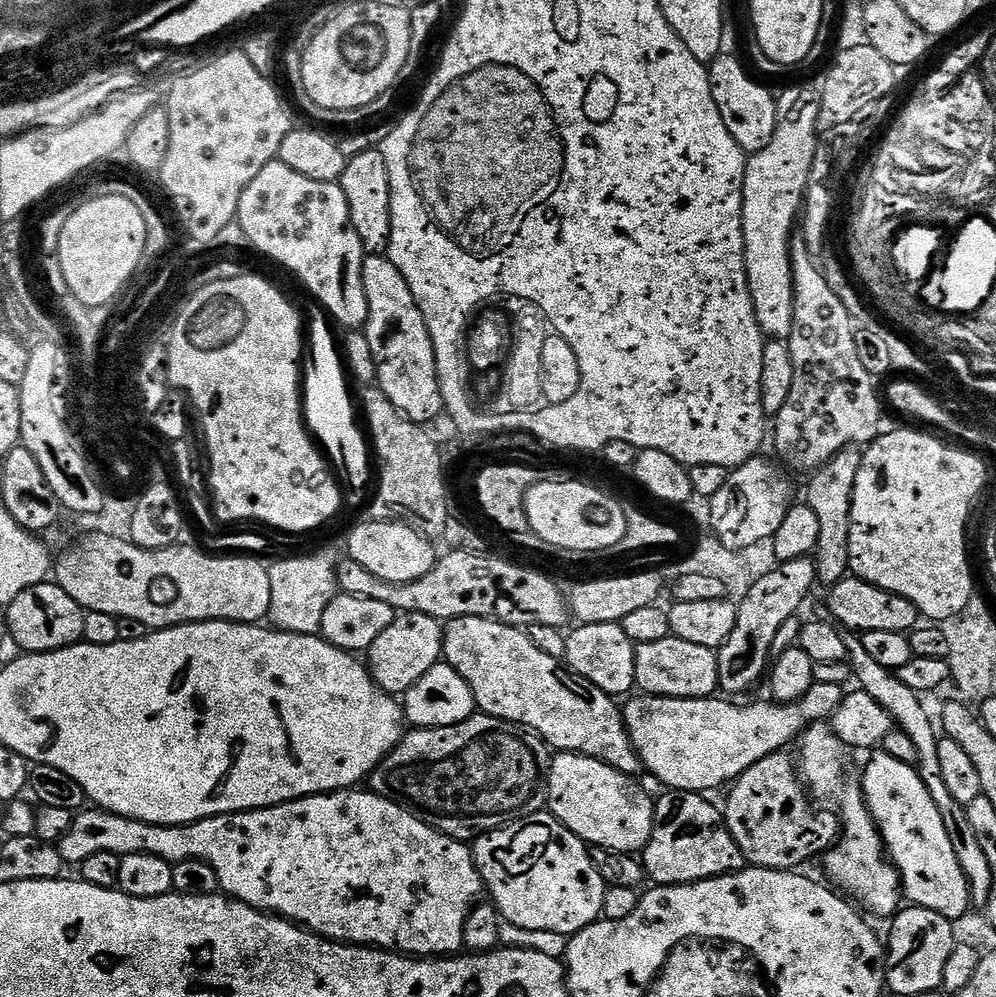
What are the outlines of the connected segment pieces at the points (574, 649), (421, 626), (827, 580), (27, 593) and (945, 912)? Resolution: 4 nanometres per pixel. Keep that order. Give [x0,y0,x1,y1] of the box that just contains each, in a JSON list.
[[565,624,636,698],[366,613,444,694],[806,447,862,586],[6,582,86,653],[862,750,972,921]]

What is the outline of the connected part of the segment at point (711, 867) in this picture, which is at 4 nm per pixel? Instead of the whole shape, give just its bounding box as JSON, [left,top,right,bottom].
[642,790,746,885]

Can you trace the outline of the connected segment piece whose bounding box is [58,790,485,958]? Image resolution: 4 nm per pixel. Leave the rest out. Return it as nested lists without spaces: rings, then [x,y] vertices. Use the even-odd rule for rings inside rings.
[[[345,790],[343,792],[325,792],[319,796],[303,796],[301,800],[288,800],[286,803],[273,808],[256,808],[253,812],[231,812],[225,816],[211,816],[193,824],[151,824],[141,820],[131,820],[113,812],[103,810],[86,812],[87,810],[84,810],[73,819],[70,828],[58,841],[58,847],[65,865],[68,866],[80,864],[83,860],[90,859],[91,856],[102,855],[103,852],[109,852],[113,858],[129,856],[130,854],[154,854],[154,858],[163,858],[169,862],[201,860],[213,868],[221,893],[231,896],[233,900],[241,900],[243,904],[248,904],[252,908],[258,908],[261,912],[283,916],[284,919],[301,925],[309,932],[315,932],[316,935],[324,936],[328,940],[338,940],[341,944],[362,944],[370,948],[395,950],[401,954],[417,958],[439,958],[459,953],[465,947],[464,927],[468,914],[485,891],[485,886],[480,880],[476,863],[472,857],[471,847],[467,843],[455,840],[452,836],[447,836],[445,832],[431,828],[427,819],[421,818],[419,820],[412,813],[415,811],[411,807],[405,806],[403,803],[401,803],[402,805],[395,804],[394,801],[387,800],[392,798],[378,792],[360,791],[364,790]]]

